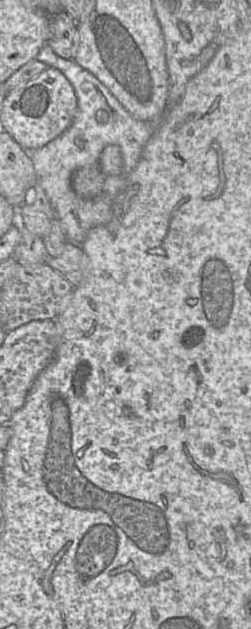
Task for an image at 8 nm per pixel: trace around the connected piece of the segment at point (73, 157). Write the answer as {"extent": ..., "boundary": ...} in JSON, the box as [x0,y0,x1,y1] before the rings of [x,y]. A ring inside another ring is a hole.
{"extent":[25,43,159,245],"boundary":[[[48,43],[42,47],[36,59],[48,67],[60,70],[66,76],[77,97],[77,111],[71,126],[61,135],[43,147],[25,151],[33,162],[37,182],[45,191],[66,240],[81,245],[93,227],[111,219],[113,200],[124,189],[127,176],[136,167],[159,121],[146,122],[134,118],[93,74],[82,68],[74,59],[68,60],[58,56]],[[102,110],[112,115],[109,122],[102,123],[97,119],[97,114]],[[108,145],[120,147],[123,158],[121,174],[105,176],[103,192],[98,197],[90,199],[78,197],[71,185],[72,174],[84,166],[98,166],[100,155]]]}

